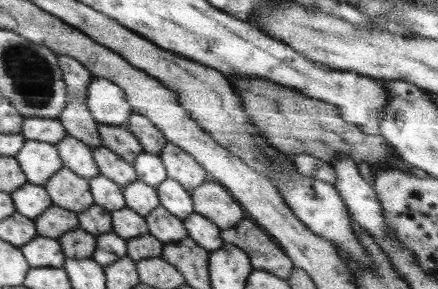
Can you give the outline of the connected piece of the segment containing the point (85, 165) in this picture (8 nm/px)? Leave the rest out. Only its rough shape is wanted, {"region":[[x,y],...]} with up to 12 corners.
{"region":[[66,135],[56,144],[62,163],[87,180],[101,170],[94,150]]}

